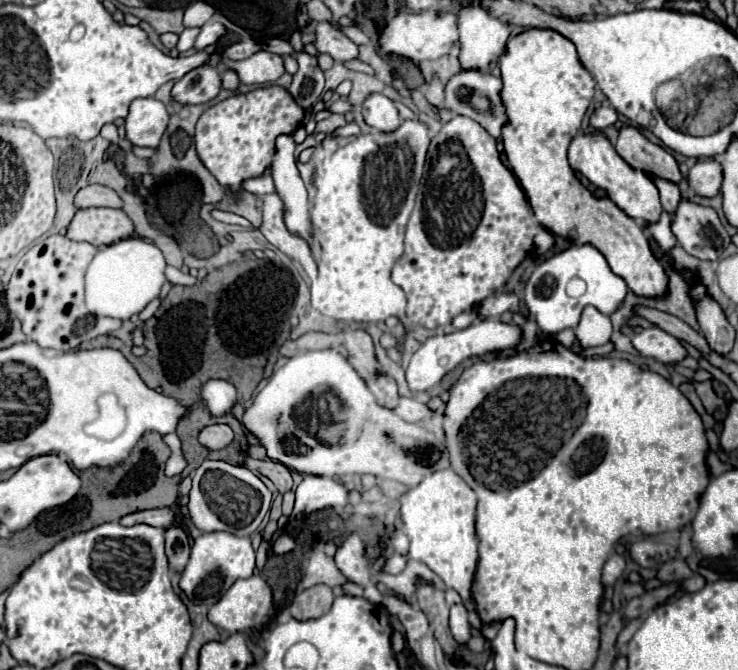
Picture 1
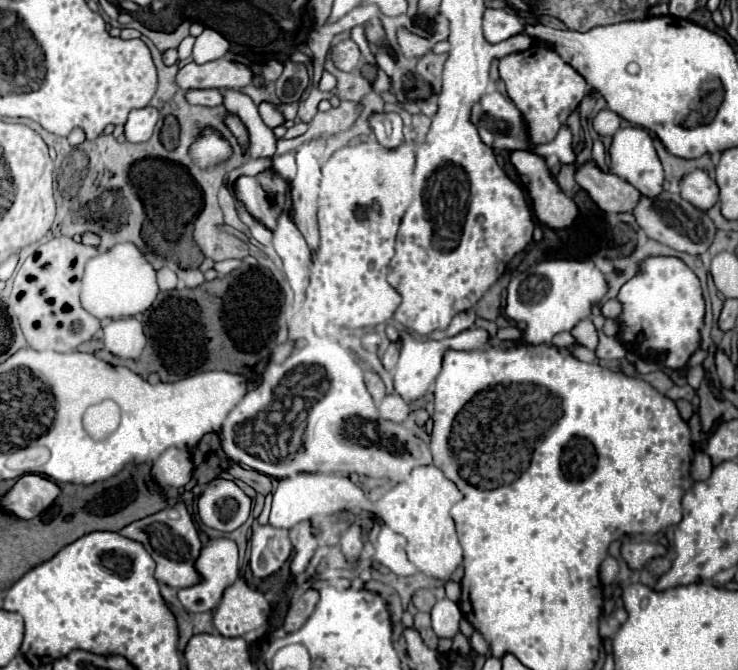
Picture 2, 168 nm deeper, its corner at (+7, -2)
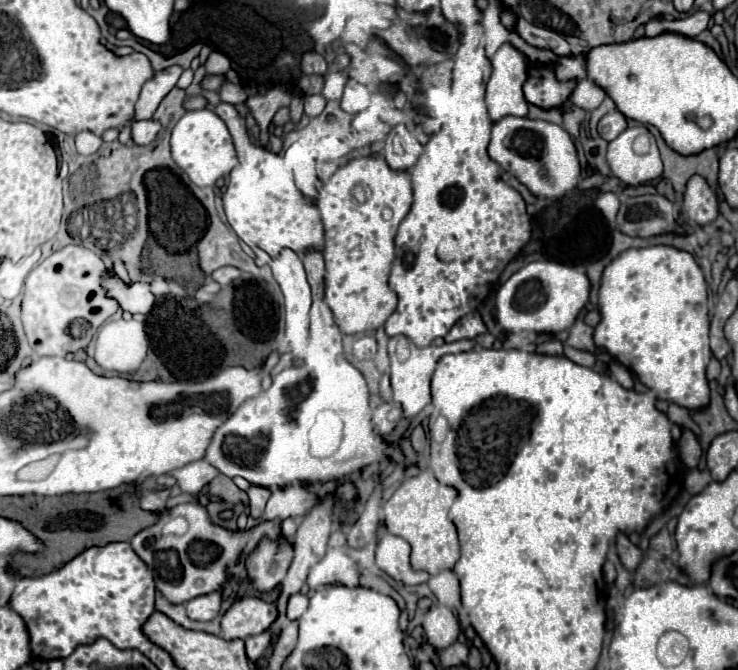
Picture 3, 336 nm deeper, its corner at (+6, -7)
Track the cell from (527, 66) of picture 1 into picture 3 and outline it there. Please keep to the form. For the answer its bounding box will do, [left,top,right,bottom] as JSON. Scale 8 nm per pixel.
[524,64,576,108]

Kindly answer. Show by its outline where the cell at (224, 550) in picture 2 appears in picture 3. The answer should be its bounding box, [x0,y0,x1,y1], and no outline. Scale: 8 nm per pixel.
[186,592,220,620]

